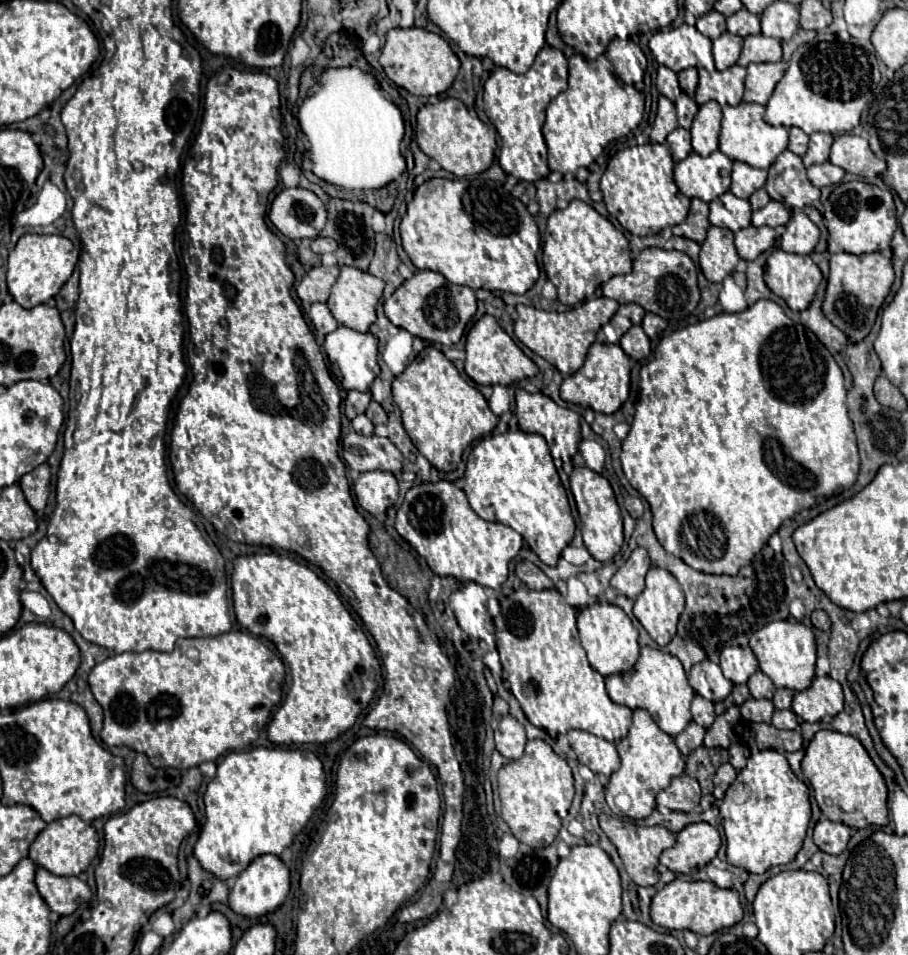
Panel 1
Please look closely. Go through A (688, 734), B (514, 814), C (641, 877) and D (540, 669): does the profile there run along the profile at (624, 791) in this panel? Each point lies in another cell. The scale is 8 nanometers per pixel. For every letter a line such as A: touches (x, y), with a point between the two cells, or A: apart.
A: touches (678, 748)
B: apart
C: touches (619, 816)
D: touches (628, 728)

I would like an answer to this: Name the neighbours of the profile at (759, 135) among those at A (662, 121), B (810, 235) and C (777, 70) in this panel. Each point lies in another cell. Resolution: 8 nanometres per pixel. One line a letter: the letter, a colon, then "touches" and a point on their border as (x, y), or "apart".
A: apart
B: apart
C: touches (753, 103)

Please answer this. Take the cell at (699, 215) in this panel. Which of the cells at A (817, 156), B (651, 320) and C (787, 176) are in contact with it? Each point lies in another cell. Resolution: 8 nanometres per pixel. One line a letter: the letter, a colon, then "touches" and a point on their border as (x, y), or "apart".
A: apart
B: apart
C: apart

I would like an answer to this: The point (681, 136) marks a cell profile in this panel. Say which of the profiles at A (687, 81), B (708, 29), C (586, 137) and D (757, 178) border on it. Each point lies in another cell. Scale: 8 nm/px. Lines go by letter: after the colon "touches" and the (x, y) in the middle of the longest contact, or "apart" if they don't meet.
A: apart
B: apart
C: apart
D: apart

